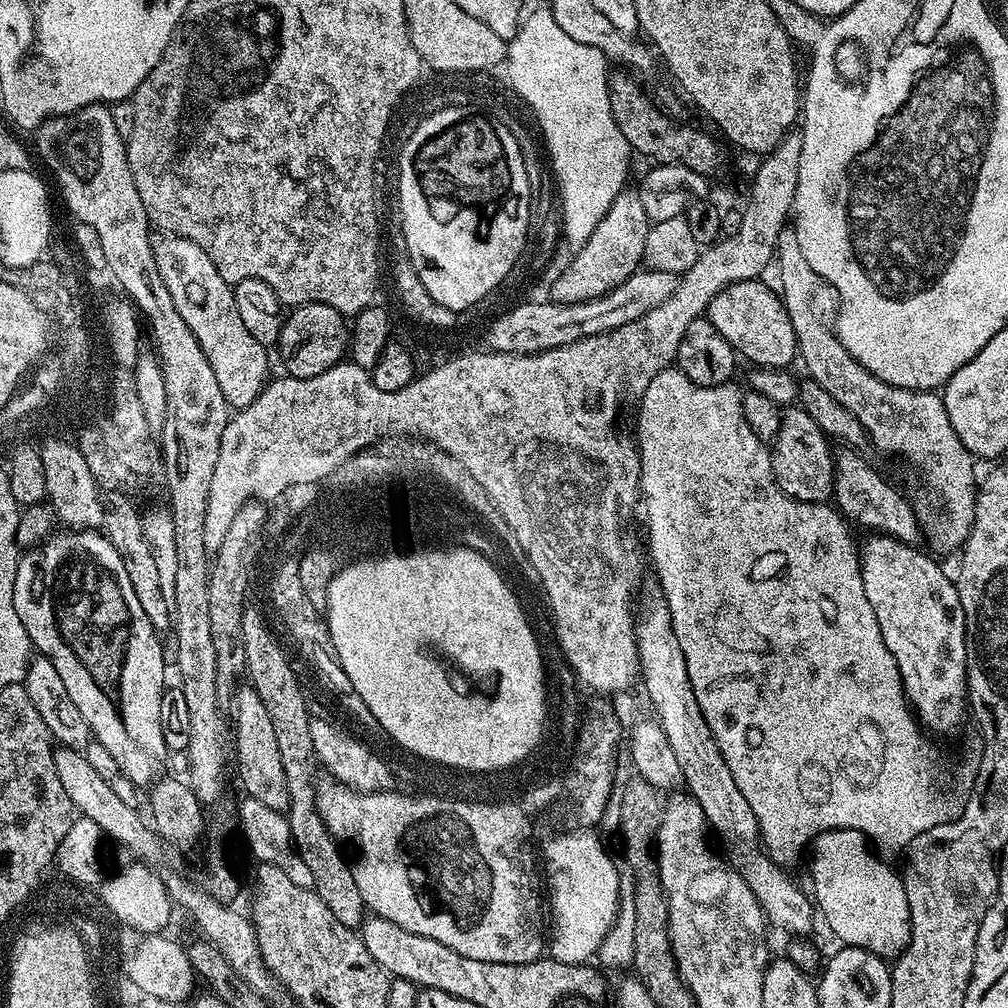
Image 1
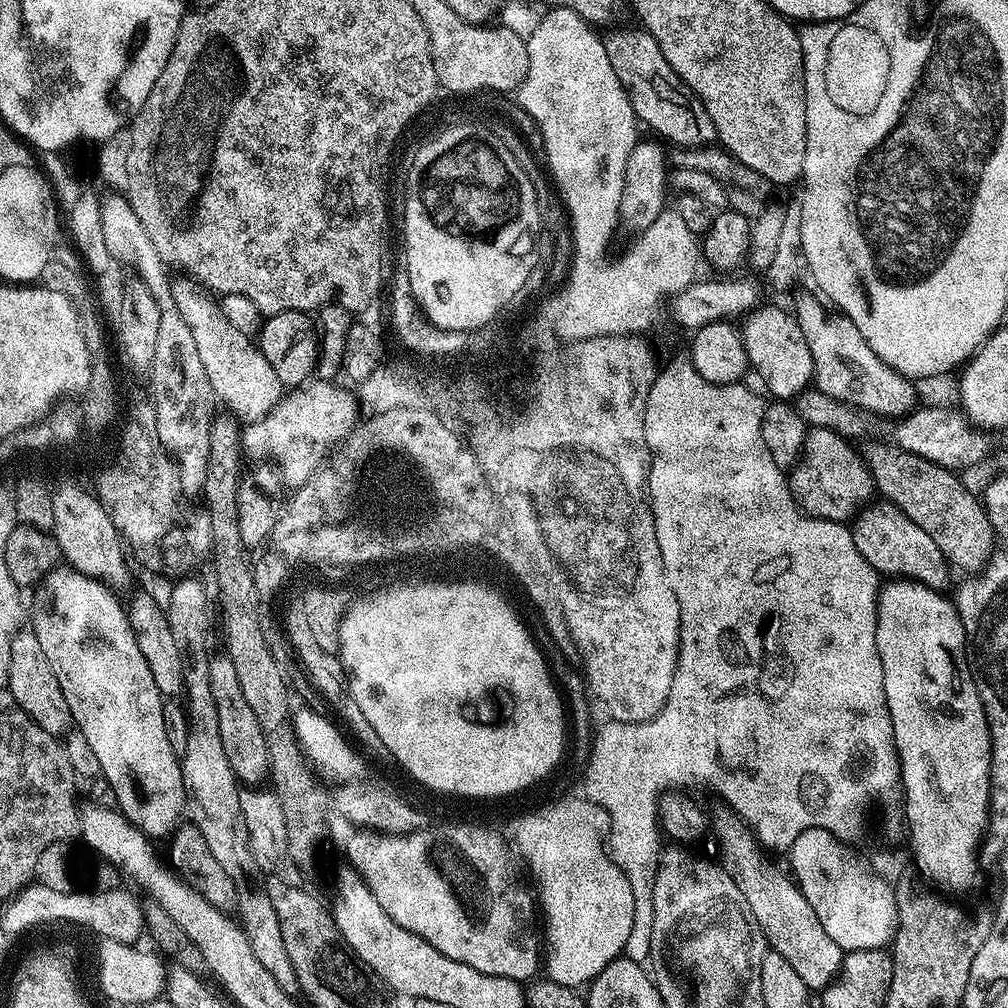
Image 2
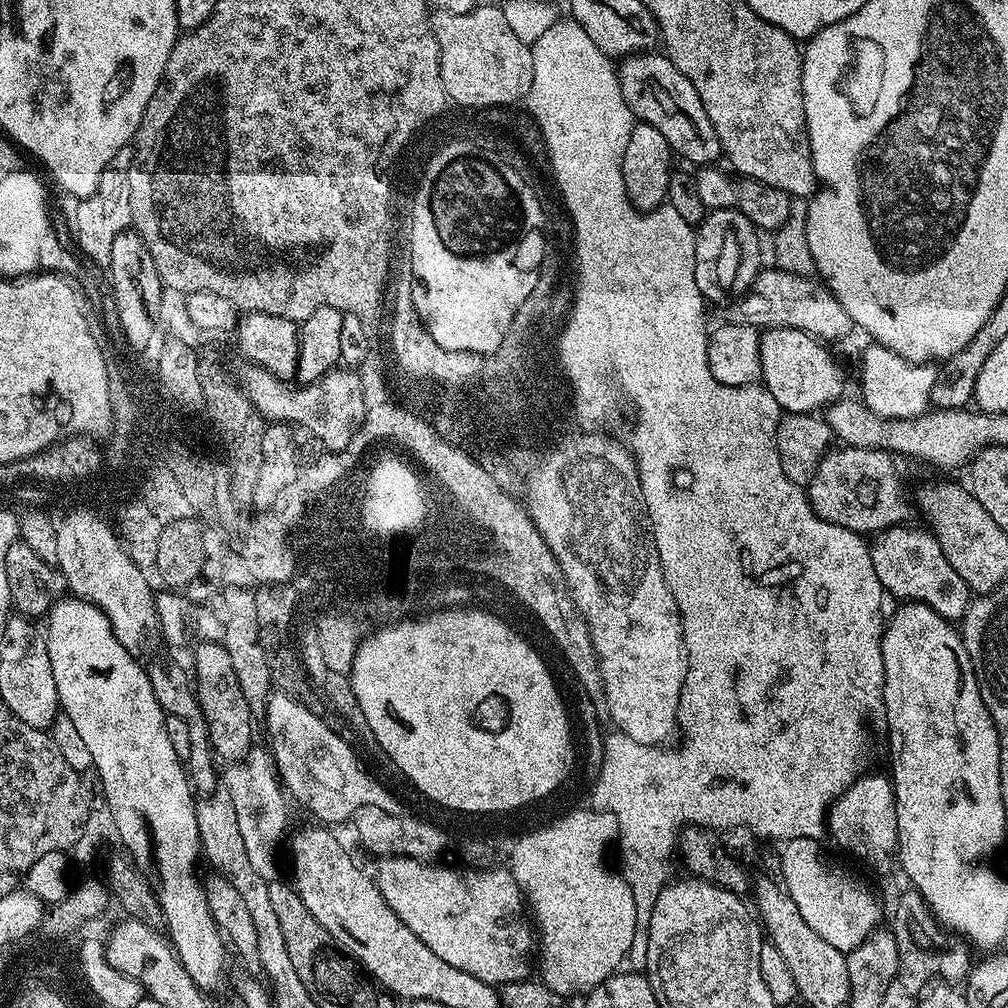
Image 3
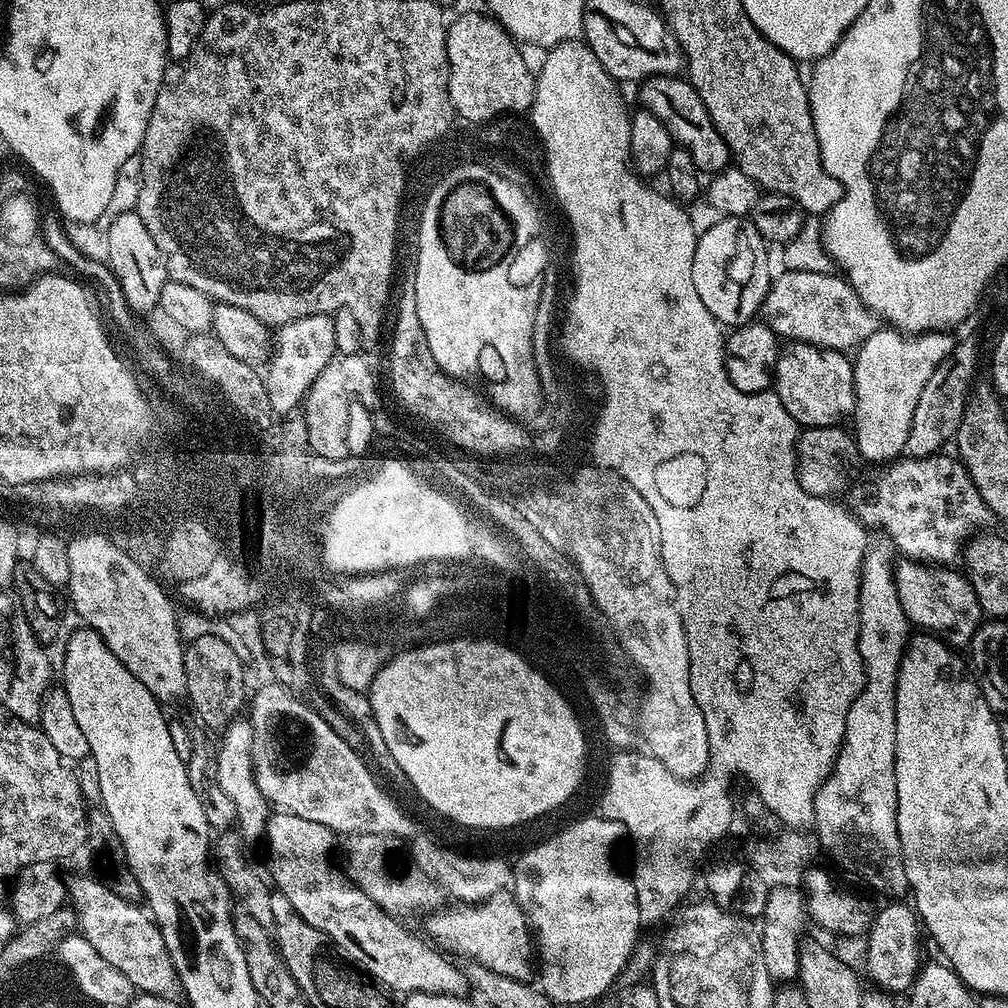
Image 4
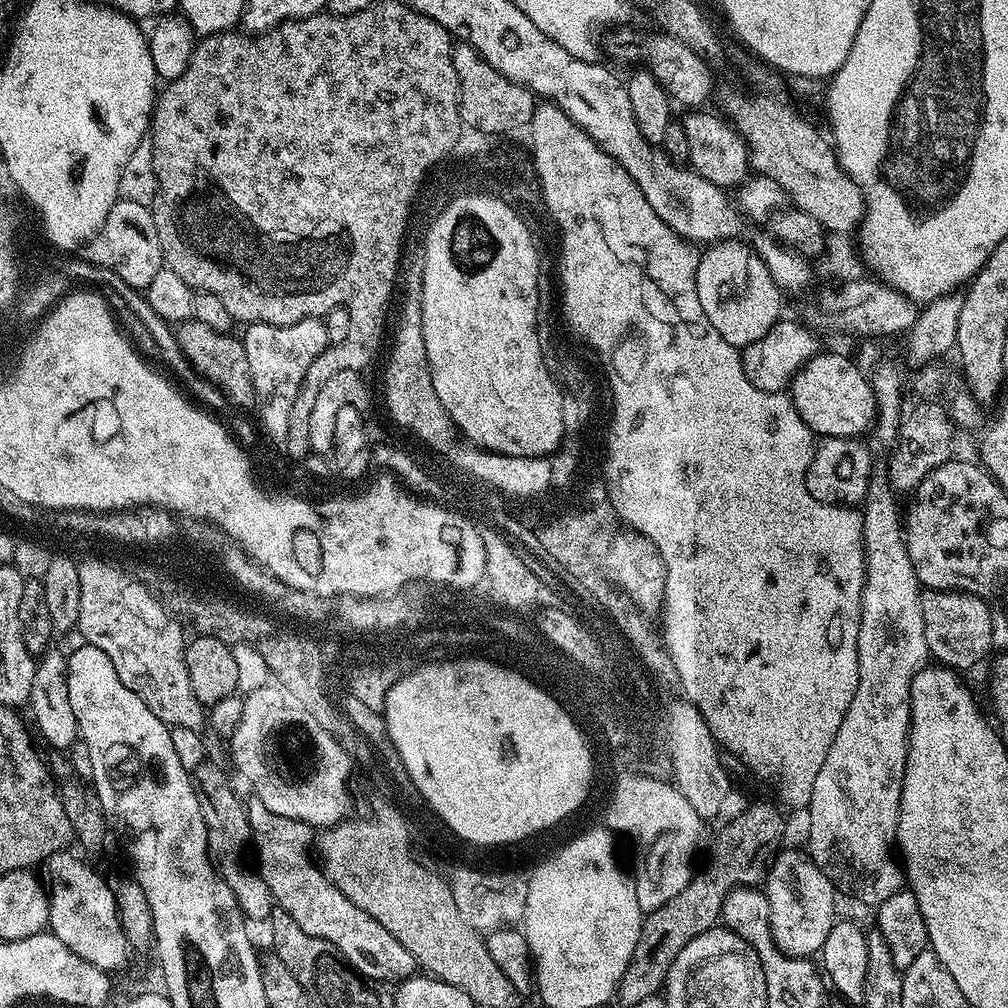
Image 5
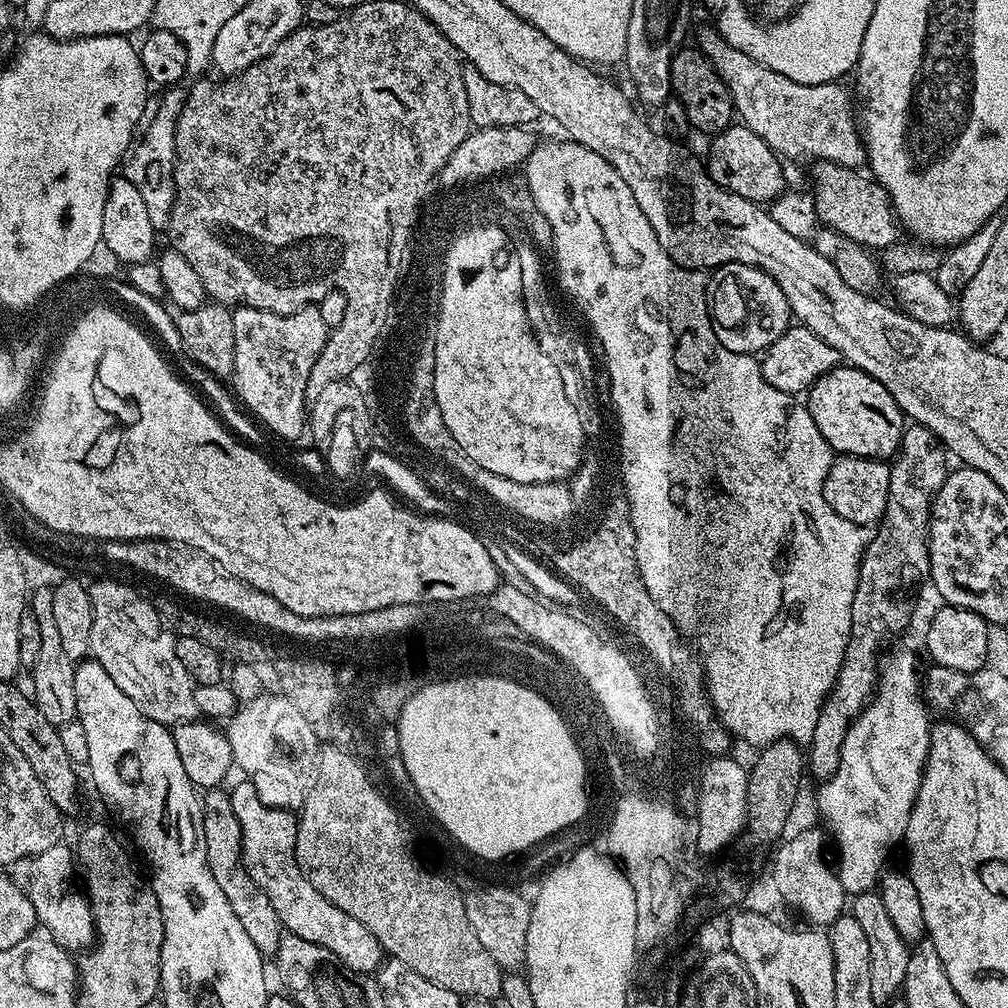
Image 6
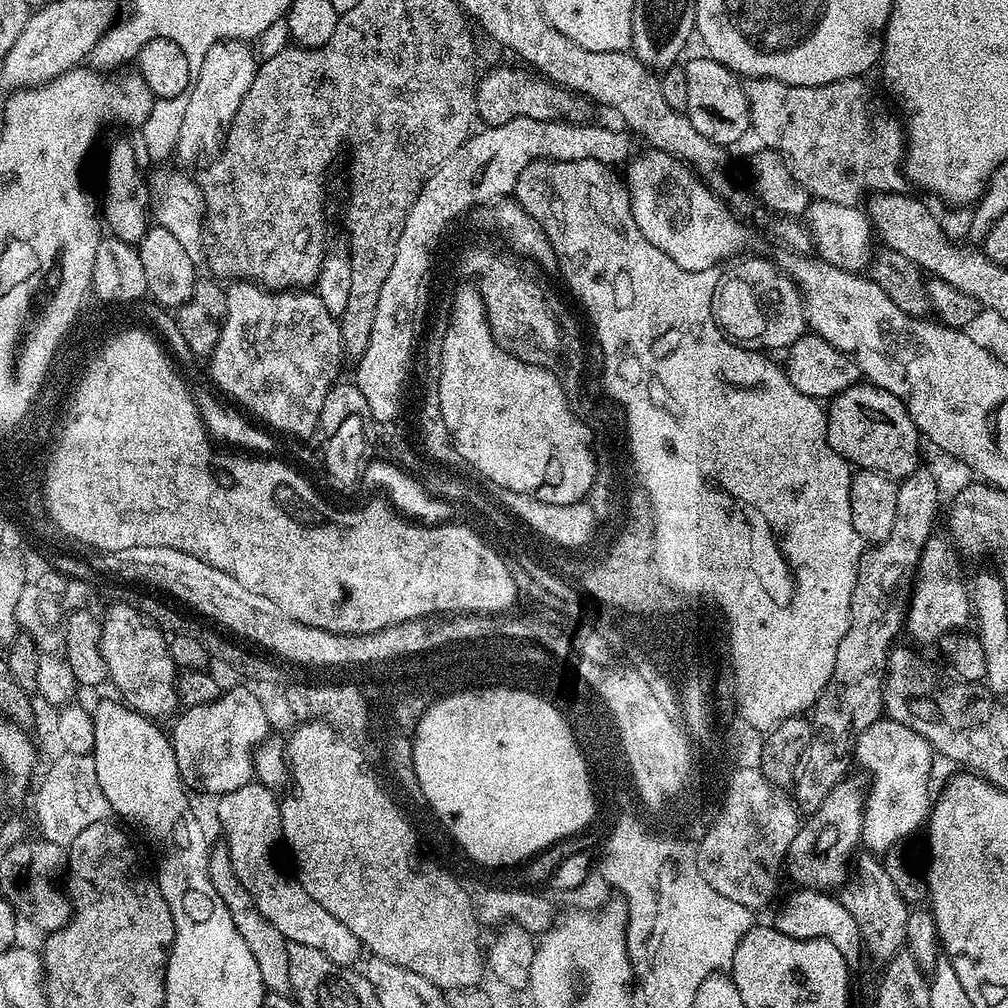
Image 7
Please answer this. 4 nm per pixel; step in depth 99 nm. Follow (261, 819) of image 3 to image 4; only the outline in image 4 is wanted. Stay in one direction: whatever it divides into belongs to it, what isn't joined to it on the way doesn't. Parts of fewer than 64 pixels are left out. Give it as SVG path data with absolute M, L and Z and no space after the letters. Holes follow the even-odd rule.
M237 718L223 729L224 736L218 740L216 748L216 757L218 758L218 783L222 790L226 790L226 798L234 802L236 811L235 827L238 829L238 835L245 845L251 846L255 840L263 841L268 831L268 817L270 815L270 803L266 794L256 781L256 767L252 757L252 747L254 746L254 730L252 729L251 719Z

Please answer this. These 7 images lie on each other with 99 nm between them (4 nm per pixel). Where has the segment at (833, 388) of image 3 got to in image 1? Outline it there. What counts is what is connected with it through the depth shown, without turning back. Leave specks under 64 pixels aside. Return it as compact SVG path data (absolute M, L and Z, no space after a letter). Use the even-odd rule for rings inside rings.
M743 280L726 286L708 304L706 319L730 342L737 357L745 356L752 366L784 370L792 359L797 359L794 326L784 309L784 301L760 280Z

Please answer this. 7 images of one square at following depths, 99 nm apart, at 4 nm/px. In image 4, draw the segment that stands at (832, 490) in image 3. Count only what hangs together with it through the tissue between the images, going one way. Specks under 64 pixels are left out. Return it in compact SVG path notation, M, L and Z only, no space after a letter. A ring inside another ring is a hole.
M944 455L897 458L891 461L879 469L880 477L876 484L860 484L853 490L850 511L865 529L881 528L884 531L881 533L884 533L899 551L901 548L905 557L930 565L952 566L961 559L965 541L977 530L983 529L980 528L983 524L993 523L994 517L986 502L982 502L982 494L978 494L978 488L974 486L964 461L955 455Z

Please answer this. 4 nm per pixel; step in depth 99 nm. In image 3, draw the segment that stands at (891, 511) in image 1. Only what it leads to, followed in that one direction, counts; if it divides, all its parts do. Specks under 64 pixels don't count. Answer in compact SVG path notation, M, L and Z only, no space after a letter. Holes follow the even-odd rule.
M908 527L885 528L873 537L869 545L871 562L880 584L891 597L894 595L898 600L926 604L940 617L946 617L953 622L963 619L972 599L971 589L968 584L962 582L958 572L946 560L932 533L923 527Z

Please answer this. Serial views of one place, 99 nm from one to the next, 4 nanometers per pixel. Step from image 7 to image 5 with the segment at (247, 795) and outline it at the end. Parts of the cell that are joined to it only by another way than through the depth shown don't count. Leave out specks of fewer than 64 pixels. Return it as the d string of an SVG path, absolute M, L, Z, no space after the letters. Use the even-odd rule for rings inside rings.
M255 794L247 797L246 807L252 844L254 852L256 848L256 860L260 863L258 875L266 882L275 907L286 910L286 914L290 914L290 918L294 918L294 922L306 930L306 934L326 938L326 942L336 947L341 957L369 981L399 982L417 971L416 959L408 958L409 954L402 950L402 942L398 942L398 938L394 938L394 934L390 934L382 922L374 922L366 910L358 910L358 906L354 906L346 894L328 881L323 867L314 856L312 861L308 853L314 848L314 829L311 824L266 810Z

